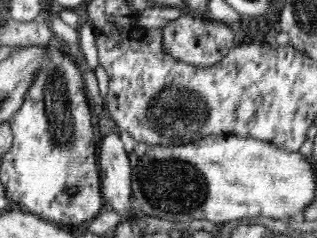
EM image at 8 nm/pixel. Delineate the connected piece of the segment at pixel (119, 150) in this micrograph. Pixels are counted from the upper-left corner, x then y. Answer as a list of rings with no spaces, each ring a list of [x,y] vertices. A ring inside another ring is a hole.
[[[109,132],[107,138],[99,144],[98,167],[102,182],[102,196],[111,203],[123,216],[129,214],[130,182],[132,168],[129,165],[129,154],[121,142],[120,132]]]

